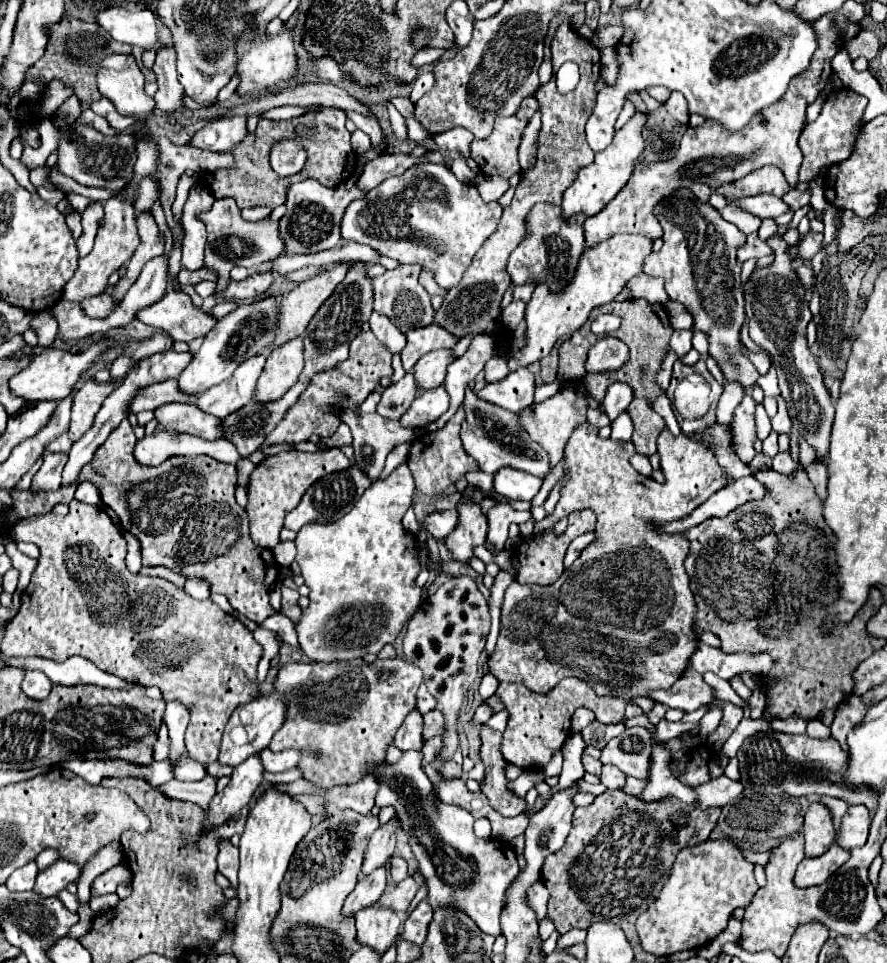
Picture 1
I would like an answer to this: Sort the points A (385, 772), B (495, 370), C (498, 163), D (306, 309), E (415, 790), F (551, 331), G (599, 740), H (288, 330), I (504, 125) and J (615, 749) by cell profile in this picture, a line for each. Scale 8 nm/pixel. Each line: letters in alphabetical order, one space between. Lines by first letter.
A E
B
C I
D H
F
G
J

